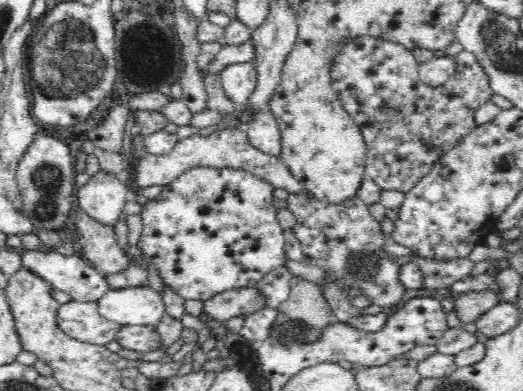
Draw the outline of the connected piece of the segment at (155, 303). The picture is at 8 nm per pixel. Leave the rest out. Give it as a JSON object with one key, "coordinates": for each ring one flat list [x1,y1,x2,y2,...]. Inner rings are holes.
{"coordinates":[[127,287,111,289,98,303,98,313,119,323,151,326,157,330,163,315,166,314,165,299,151,287]]}

